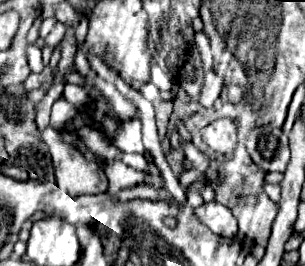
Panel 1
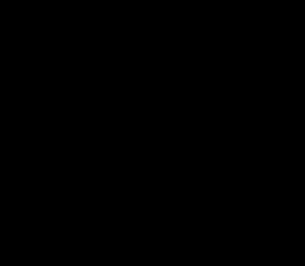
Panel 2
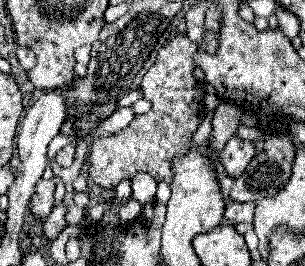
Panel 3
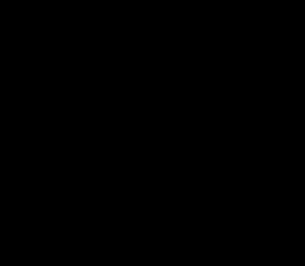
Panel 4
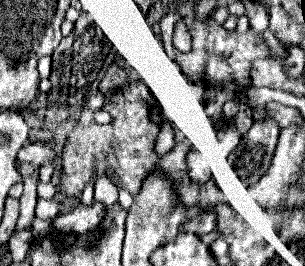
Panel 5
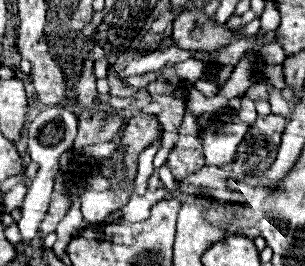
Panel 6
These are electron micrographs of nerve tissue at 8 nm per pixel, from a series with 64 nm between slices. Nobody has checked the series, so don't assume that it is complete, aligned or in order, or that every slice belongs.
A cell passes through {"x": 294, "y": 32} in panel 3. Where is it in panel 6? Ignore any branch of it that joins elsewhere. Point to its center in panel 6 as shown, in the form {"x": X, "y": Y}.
{"x": 269, "y": 22}

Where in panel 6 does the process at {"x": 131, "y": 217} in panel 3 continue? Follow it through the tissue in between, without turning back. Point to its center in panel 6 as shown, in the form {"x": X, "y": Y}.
{"x": 138, "y": 210}

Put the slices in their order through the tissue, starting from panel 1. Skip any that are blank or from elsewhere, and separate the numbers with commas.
1, 6, 5, 3

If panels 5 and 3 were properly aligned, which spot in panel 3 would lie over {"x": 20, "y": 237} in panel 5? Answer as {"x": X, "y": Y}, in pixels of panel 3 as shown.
{"x": 52, "y": 221}

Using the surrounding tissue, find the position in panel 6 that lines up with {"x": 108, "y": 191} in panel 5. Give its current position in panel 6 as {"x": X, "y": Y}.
{"x": 160, "y": 189}

